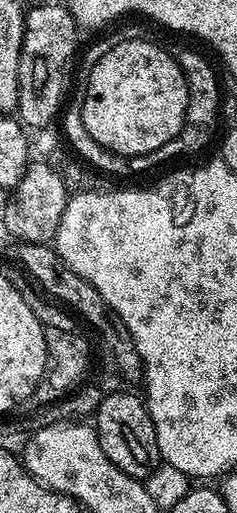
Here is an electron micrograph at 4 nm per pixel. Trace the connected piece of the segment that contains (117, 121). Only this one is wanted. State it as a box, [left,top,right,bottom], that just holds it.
[79,40,189,156]

